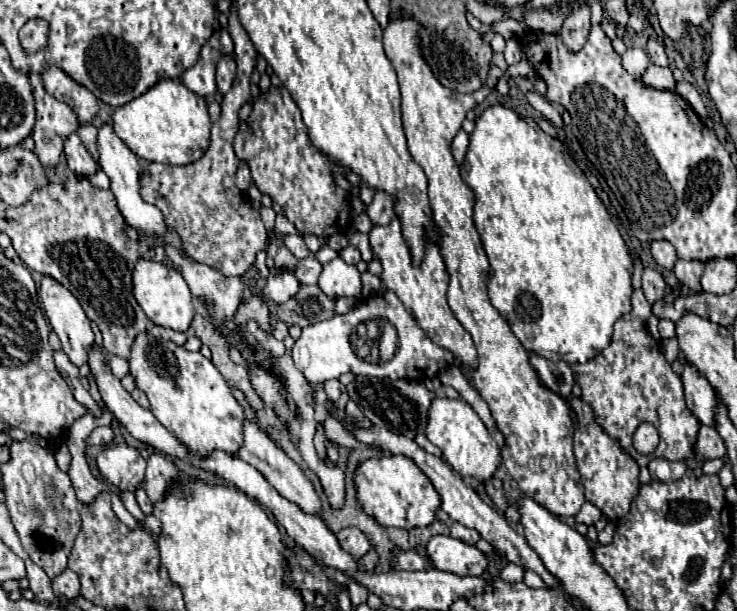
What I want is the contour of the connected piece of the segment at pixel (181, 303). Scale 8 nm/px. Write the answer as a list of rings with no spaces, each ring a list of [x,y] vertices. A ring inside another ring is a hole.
[[[140,259],[140,261],[136,261],[134,271],[132,271],[132,293],[152,323],[156,323],[160,327],[170,327],[174,331],[188,329],[188,325],[194,317],[192,293],[186,285],[184,277],[180,277],[178,271],[174,271],[162,263],[156,263],[156,261]]]

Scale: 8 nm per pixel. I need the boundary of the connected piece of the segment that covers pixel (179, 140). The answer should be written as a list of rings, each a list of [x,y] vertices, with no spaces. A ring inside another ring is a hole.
[[[164,79],[134,101],[118,107],[112,115],[116,135],[144,161],[188,165],[198,161],[210,143],[210,117],[206,99],[188,91],[178,79]]]

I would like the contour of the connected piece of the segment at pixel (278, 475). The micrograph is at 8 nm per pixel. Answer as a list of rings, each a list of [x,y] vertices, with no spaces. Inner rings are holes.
[[[244,423],[244,445],[238,451],[238,457],[246,463],[250,463],[252,467],[256,467],[266,479],[268,483],[282,495],[288,497],[288,501],[292,501],[294,505],[300,505],[300,509],[304,509],[304,513],[312,513],[312,515],[320,515],[322,511],[322,501],[314,489],[314,485],[308,481],[308,477],[302,473],[302,469],[282,451],[278,449],[266,433],[262,433],[254,423]]]

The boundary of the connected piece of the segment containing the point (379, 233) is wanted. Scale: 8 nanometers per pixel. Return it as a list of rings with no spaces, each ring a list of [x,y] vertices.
[[[394,217],[386,227],[374,227],[370,231],[370,247],[374,256],[380,259],[384,271],[382,271],[382,283],[388,291],[394,291],[404,307],[412,313],[416,323],[426,331],[426,335],[438,343],[440,347],[452,351],[462,363],[466,365],[476,365],[476,349],[472,343],[470,333],[454,319],[452,309],[446,303],[446,291],[448,291],[448,271],[444,267],[442,255],[438,245],[426,237],[426,247],[424,247],[424,259],[420,265],[414,265],[412,253],[402,237],[402,225],[400,217]]]

